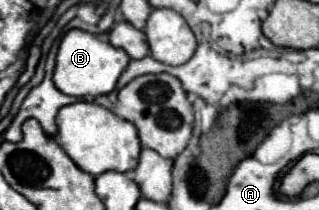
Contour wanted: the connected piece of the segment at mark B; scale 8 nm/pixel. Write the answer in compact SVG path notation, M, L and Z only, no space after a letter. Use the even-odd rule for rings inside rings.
M71 29L61 41L53 81L55 81L55 87L67 95L99 97L99 95L107 95L115 89L115 83L117 83L119 75L123 73L123 69L127 67L127 63L129 63L129 57L123 49L97 39L95 35L91 35L87 31Z

